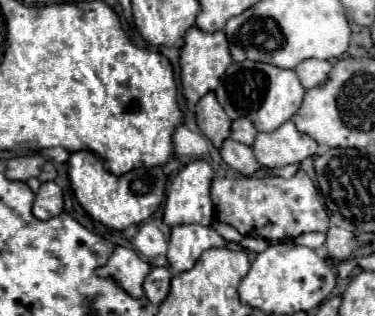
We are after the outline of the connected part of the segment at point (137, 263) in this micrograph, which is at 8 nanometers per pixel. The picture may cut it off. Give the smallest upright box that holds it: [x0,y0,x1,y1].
[98,246,150,298]

